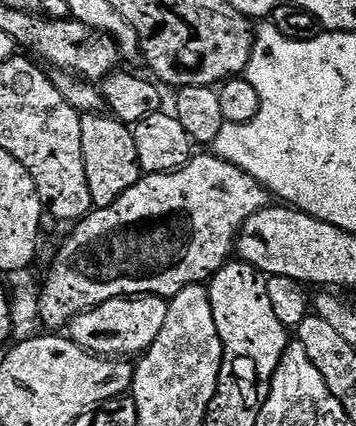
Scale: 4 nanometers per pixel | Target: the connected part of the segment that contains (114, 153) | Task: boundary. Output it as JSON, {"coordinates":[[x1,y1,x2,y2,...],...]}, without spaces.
{"coordinates":[[106,112,97,114,83,114,80,124,80,144,82,145,82,155,84,156,84,172,88,176,88,192,92,192,92,200,97,208,108,208,128,192,143,177,142,169,136,156,136,140,131,127,119,122,117,118]]}

